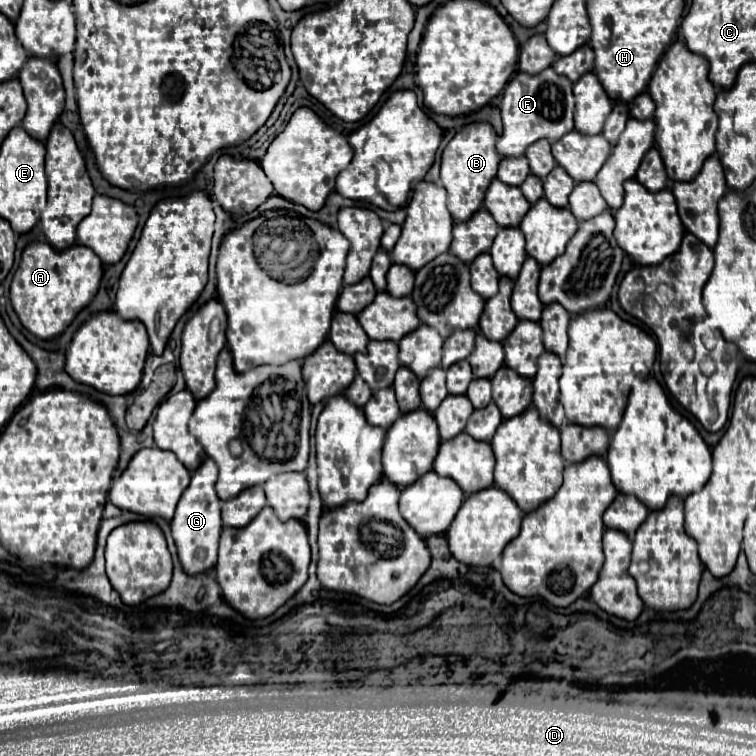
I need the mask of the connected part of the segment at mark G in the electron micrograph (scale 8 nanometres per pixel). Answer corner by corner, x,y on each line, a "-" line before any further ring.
207,458
203,466
199,466
199,470
193,472
191,484
183,492
175,516
171,520
179,560
187,574
201,574
217,564
217,546
221,534
221,500
215,494
215,482
217,482
217,464
211,458

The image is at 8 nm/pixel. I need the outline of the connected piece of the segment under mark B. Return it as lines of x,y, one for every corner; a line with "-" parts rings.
473,122
463,126
445,146
441,156
441,184
447,190
447,208
455,222
465,222
481,208
487,186
497,176
501,156
495,150
495,142
497,134
489,122

